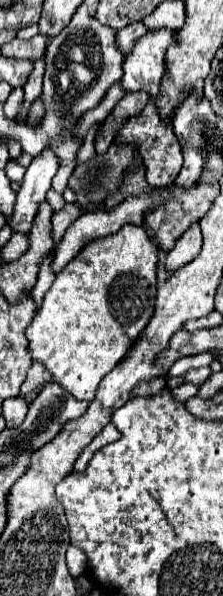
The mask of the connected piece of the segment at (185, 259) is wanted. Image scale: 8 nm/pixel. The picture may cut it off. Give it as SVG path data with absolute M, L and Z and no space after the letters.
M192 224L174 244L174 248L166 254L166 262L164 268L168 272L178 270L180 266L192 262L196 258L196 254L200 252L200 244L202 244L202 234L200 234L200 226Z

